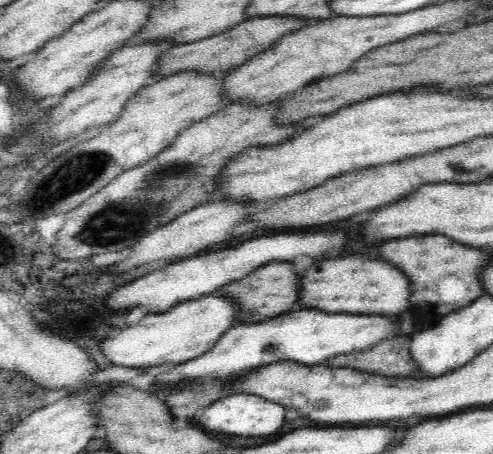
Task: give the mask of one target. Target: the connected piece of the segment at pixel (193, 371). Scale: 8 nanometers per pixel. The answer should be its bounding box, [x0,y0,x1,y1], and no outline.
[154,307,401,422]

